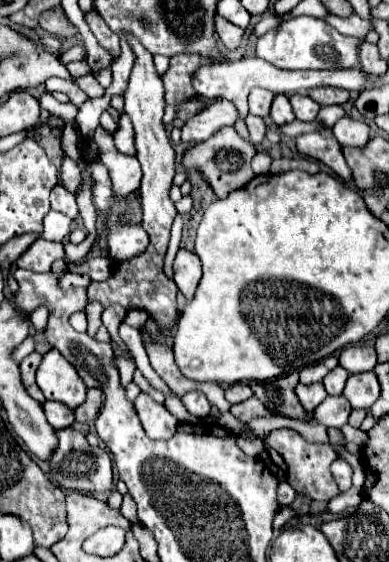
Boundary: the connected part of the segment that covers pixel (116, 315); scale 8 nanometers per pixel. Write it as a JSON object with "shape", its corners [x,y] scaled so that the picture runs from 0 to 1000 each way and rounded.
{"shape":[[[285,541],[285,544],[275,544],[275,548],[265,552],[265,580],[280,587],[285,605],[311,619],[311,626],[332,630],[332,626],[326,626],[326,619],[316,616],[316,609],[311,609],[306,594],[301,594],[301,584],[306,584],[306,577],[316,573],[321,559],[326,559],[326,552],[321,552],[316,544],[306,544],[306,541]]]}

